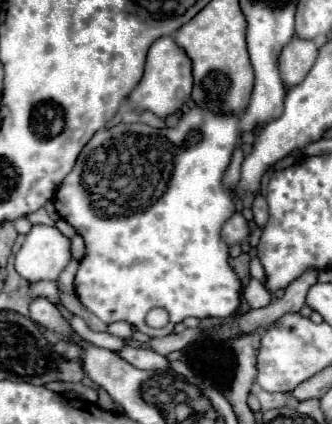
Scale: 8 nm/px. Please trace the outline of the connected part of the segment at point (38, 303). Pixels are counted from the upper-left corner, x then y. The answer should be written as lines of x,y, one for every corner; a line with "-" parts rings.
35,298
29,306
29,316
33,322
37,322
39,326
47,326
59,334
69,334
71,328
69,328
69,322
61,316
59,308
55,304
51,304
47,298

